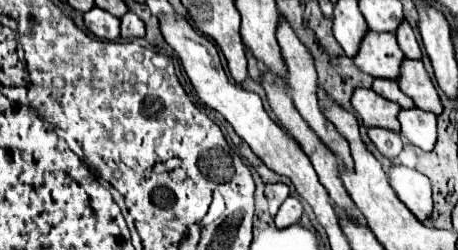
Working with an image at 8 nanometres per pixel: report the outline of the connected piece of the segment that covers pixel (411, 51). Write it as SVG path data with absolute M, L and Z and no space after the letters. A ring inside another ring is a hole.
M406 18L400 22L400 26L396 30L396 38L398 38L398 44L400 44L404 56L408 56L408 58L420 58L420 46L418 46L414 30L408 24Z

